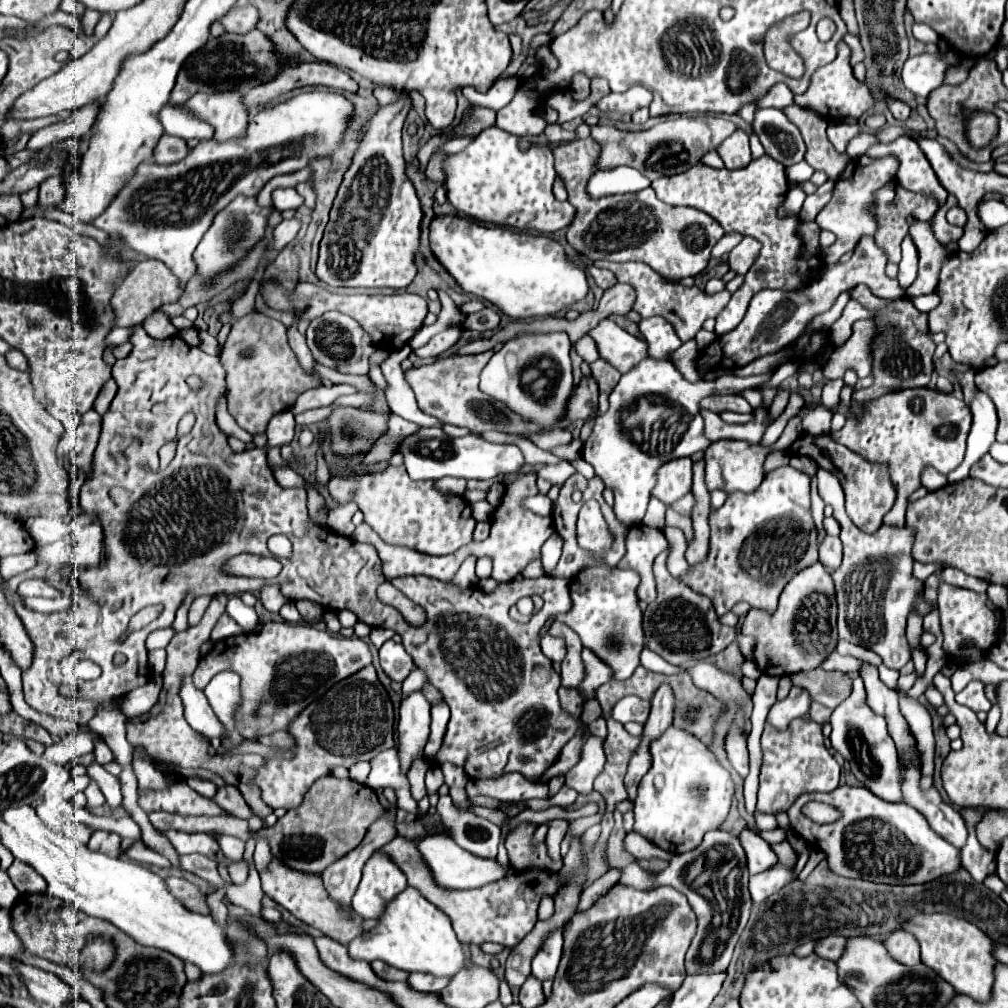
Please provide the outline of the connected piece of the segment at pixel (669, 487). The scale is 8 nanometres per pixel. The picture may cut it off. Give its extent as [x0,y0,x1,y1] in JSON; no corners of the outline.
[654,459,692,505]

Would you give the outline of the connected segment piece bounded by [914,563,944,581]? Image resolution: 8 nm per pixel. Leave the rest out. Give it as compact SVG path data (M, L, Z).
M914 563L914 577L920 581L926 581L936 569L942 569L944 565L922 565L922 563Z

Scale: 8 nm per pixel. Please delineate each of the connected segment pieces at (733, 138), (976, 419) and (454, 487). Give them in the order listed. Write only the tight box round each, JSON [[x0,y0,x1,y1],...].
[[718,129,752,169],[948,391,998,483],[438,477,466,495]]

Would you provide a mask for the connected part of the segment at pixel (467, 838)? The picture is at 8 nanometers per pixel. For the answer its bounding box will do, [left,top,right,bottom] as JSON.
[438,797,502,859]

